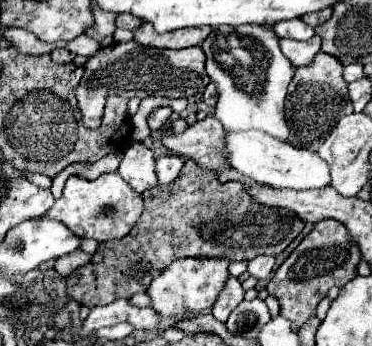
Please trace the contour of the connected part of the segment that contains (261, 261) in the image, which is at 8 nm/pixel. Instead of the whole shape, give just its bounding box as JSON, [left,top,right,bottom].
[248,256,276,280]

